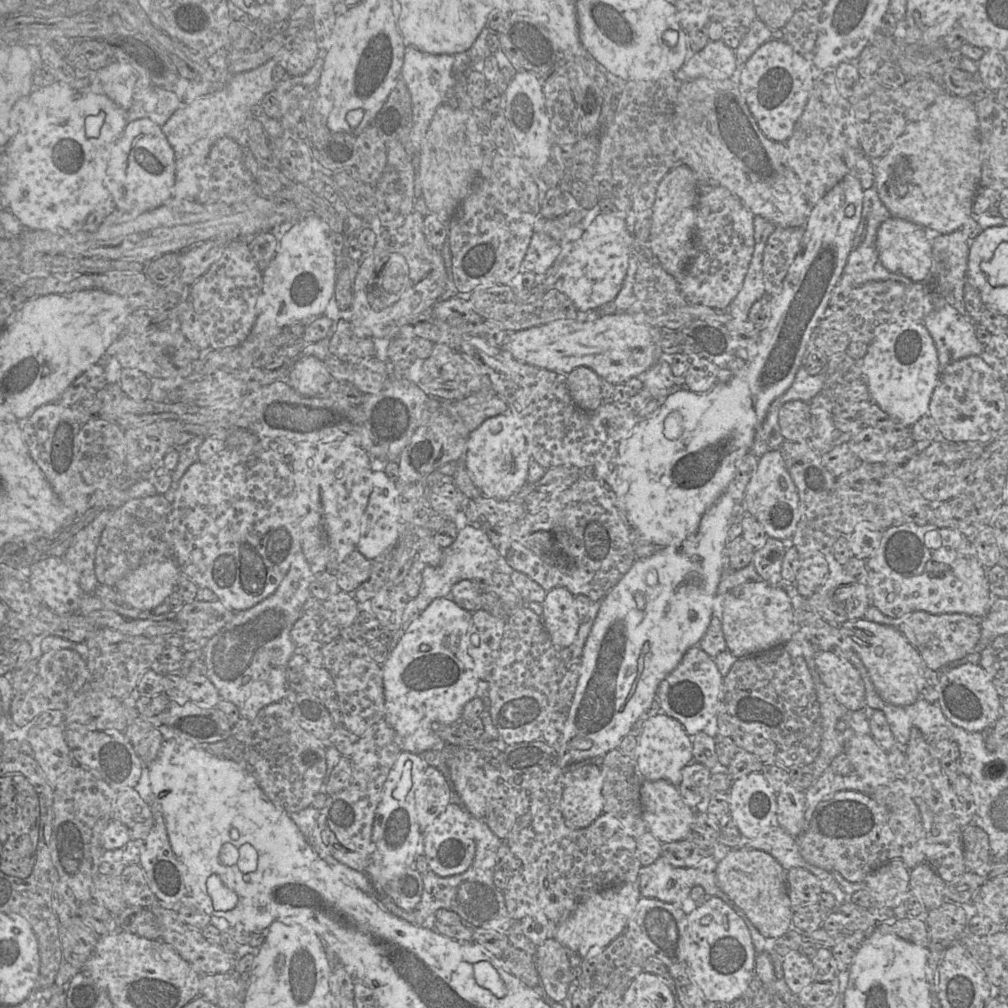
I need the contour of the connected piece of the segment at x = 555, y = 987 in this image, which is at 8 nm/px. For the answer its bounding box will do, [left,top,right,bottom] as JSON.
[534,937,572,1002]

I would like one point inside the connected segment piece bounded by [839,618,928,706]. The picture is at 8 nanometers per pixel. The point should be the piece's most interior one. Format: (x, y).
(896, 668)

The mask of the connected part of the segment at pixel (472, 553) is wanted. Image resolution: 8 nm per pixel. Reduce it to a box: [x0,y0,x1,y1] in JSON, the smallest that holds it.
[401,524,514,632]

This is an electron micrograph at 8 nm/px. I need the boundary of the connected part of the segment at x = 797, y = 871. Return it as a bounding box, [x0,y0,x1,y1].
[786,867,823,913]

